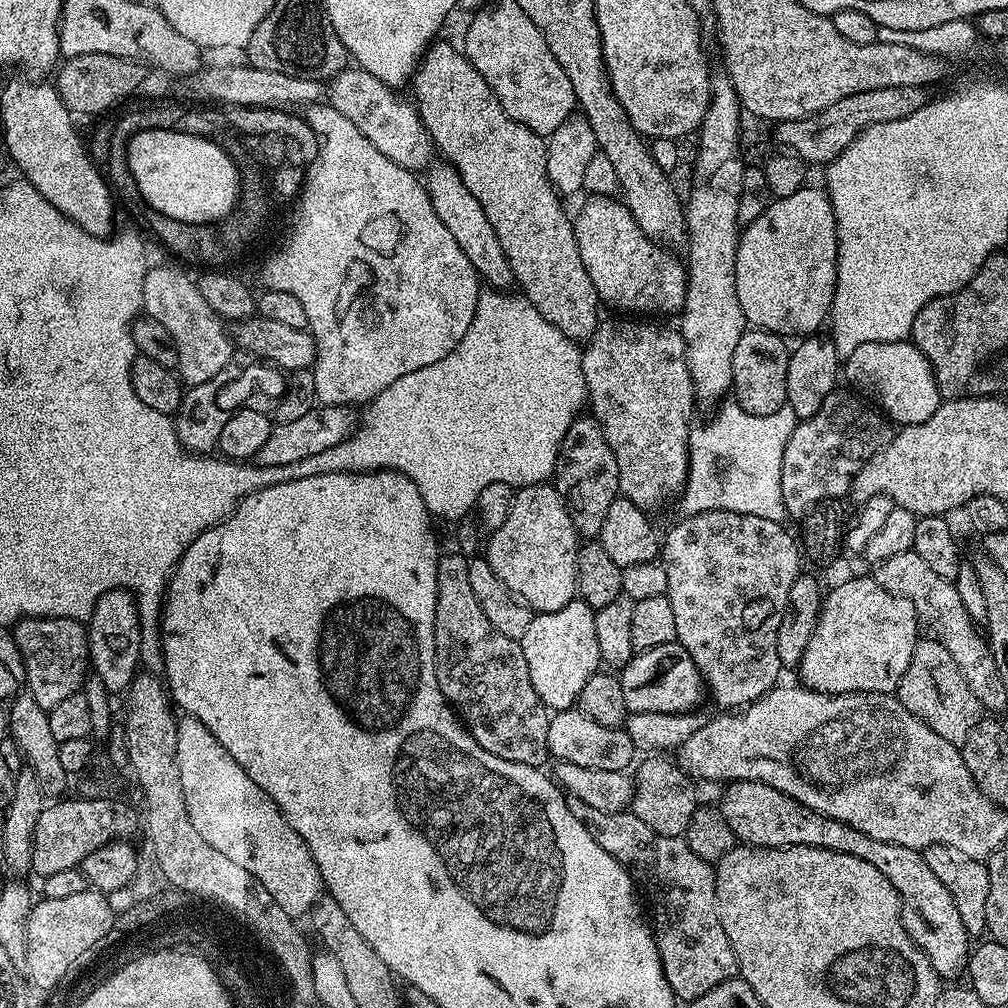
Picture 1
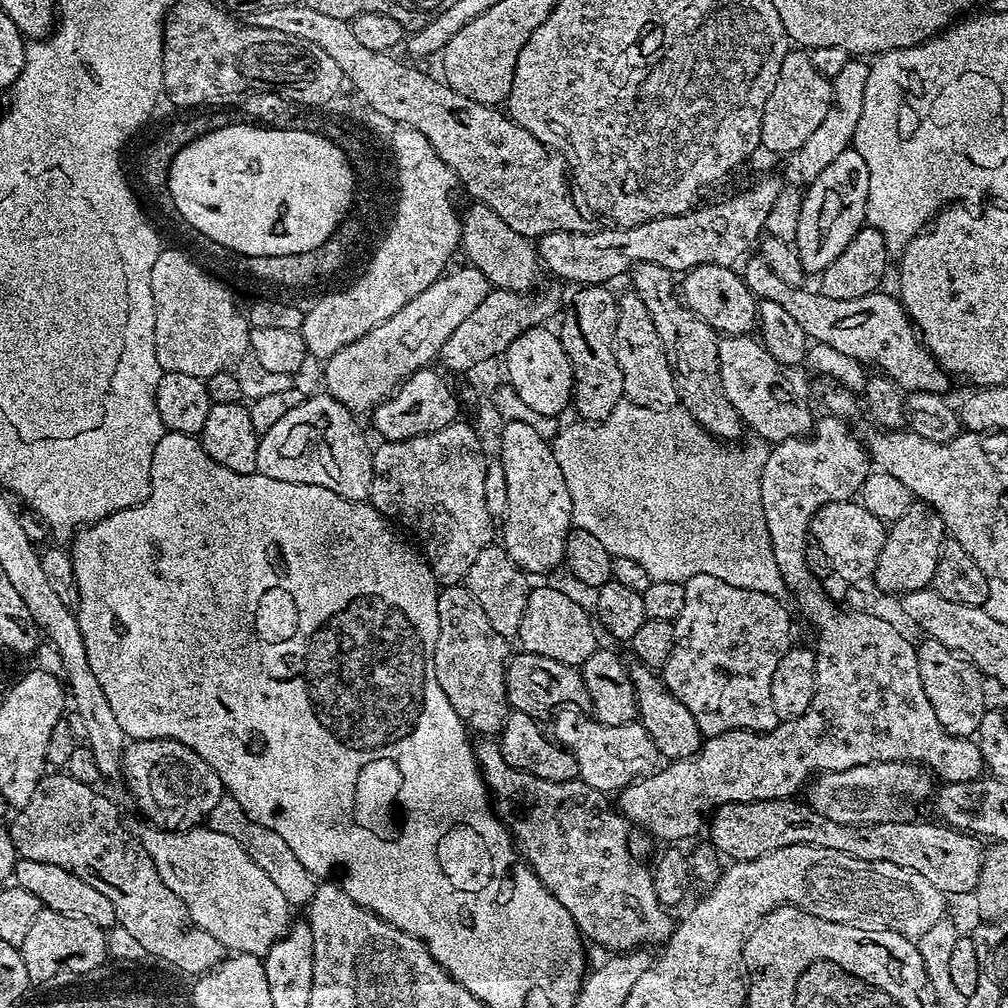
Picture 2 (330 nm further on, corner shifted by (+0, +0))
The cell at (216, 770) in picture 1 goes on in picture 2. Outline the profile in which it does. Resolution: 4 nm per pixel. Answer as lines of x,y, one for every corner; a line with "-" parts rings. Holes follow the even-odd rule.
226,794
220,799
218,806
214,806
214,810
210,810
206,826
218,834
233,836
244,847
246,854
250,854
250,858
254,858
254,862
259,868
274,881
274,886
278,886
278,890
282,890
282,898
286,898
289,906
311,905
312,899
316,897
317,877
311,876
306,870
306,866
302,866
302,862
298,862
294,850
290,850
290,846
286,846
285,840
279,834
274,834
274,830
266,830
266,826
255,824
242,810
242,806
238,806
238,802
234,802
232,796

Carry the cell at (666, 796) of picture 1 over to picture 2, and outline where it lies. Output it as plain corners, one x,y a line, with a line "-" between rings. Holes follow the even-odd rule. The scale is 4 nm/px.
789,798
787,800
759,800
752,803
727,803
714,811
708,831
710,830
711,845
719,855
728,856
731,861
752,861
783,846
805,844
806,846
818,846
838,850
842,854
850,854
854,858
862,858
862,862
894,862
894,866
906,866
914,870
914,874
922,874
930,886
947,894
949,897
960,896
963,892
972,894
976,890
979,878
979,868
983,858
982,844
977,837
959,832
957,828
949,828
939,822
932,824
915,824
912,820
897,818
890,822
878,822
877,824
839,824
830,822
826,814
818,814
807,802

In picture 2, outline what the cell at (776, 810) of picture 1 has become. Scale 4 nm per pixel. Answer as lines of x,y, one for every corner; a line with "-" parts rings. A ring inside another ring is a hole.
639,662
628,664
628,673
634,682
636,691
636,711
638,722
650,734
654,746
659,750
665,761
686,760
695,756
702,747
702,737
698,730
698,722
690,715
690,710
682,706
672,694
670,694
663,679
653,669
647,668

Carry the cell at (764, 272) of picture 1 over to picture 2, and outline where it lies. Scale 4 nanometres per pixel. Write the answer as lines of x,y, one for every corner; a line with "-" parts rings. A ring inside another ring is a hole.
855,146
848,147
807,185
802,202
802,215
798,218
795,246
802,258
805,273
819,274
850,246
860,229
865,227
870,194
870,170

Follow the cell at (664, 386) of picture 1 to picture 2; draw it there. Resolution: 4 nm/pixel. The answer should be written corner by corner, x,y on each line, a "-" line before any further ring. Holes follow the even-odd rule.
628,290
625,296
619,297
616,309
616,357
622,370
625,397
631,403
643,408
666,408
677,403
674,374
670,362
666,358
666,350
662,346
662,338
658,338
658,330
654,330
654,321
650,319
650,310
642,303
636,293

